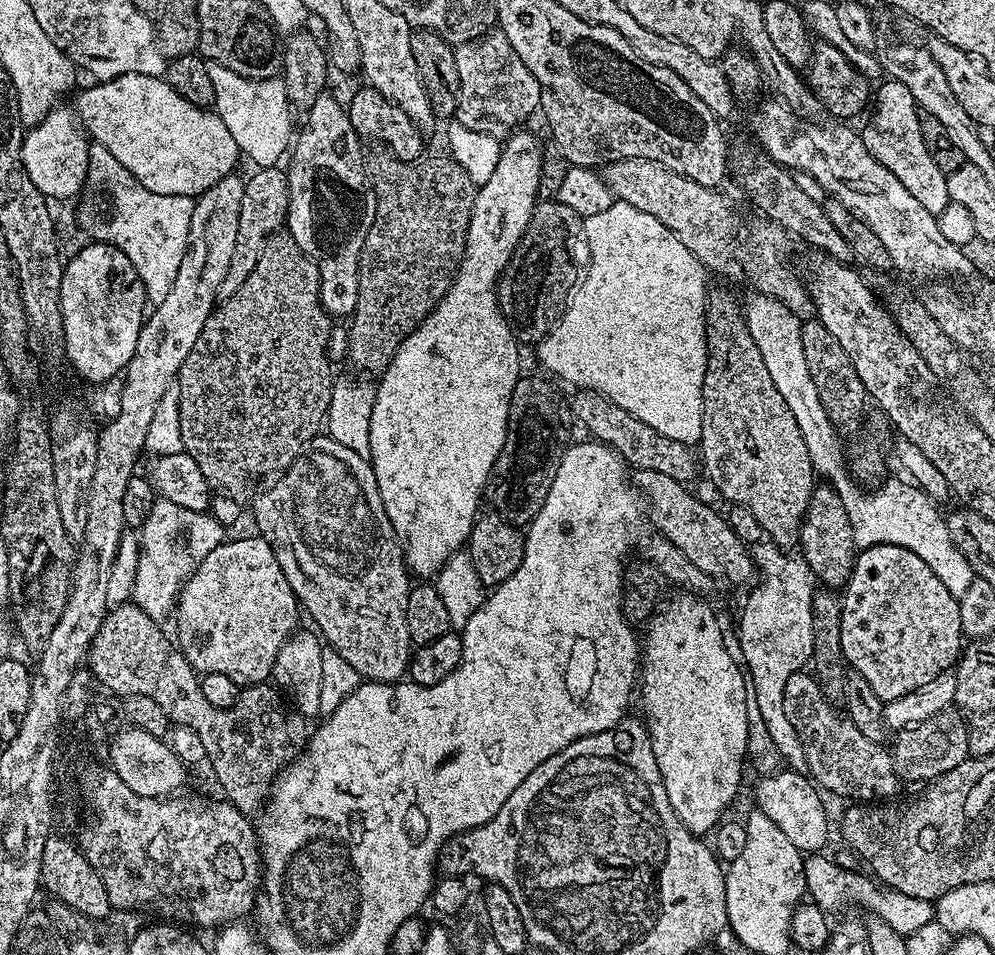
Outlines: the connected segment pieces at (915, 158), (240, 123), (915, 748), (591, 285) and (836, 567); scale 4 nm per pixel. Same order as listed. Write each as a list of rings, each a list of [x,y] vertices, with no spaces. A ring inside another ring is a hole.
[[[888,78],[877,85],[872,100],[872,118],[866,128],[861,129],[864,146],[903,186],[927,208],[930,213],[940,216],[949,207],[949,186],[947,173],[938,170],[926,144],[922,139],[920,111],[910,90],[902,82]]]
[[[209,63],[208,73],[210,74],[211,85],[214,86],[213,105],[215,112],[224,120],[224,124],[228,126],[234,140],[237,142],[241,153],[252,161],[256,162],[257,167],[275,167],[279,161],[278,158],[282,152],[290,144],[291,136],[294,128],[291,128],[291,112],[289,110],[288,101],[281,96],[282,84],[279,79],[270,80],[271,78],[253,79],[249,76],[243,76],[238,73],[237,69],[230,67],[224,63]]]
[[[953,706],[938,710],[938,714],[930,714],[926,722],[911,724],[908,728],[901,728],[895,733],[896,745],[891,745],[890,751],[894,763],[905,777],[912,780],[931,782],[954,770],[963,760],[969,759],[968,751],[968,721],[964,713]]]
[[[613,202],[608,208],[604,208],[600,213],[596,213],[595,219],[588,224],[588,237],[591,237],[592,252],[595,252],[595,263],[592,264],[592,272],[588,277],[588,283],[580,289],[576,300],[573,300],[572,308],[568,309],[566,314],[562,314],[560,320],[553,324],[548,335],[540,341],[538,351],[540,351],[540,364],[545,368],[545,373],[553,372],[560,380],[565,380],[576,390],[587,390],[590,392],[601,392],[610,402],[622,406],[634,418],[646,422],[646,426],[654,426],[658,434],[666,438],[674,438],[678,442],[689,446],[699,445],[700,435],[702,434],[702,382],[706,374],[706,362],[708,361],[708,346],[704,343],[704,301],[706,299],[706,283],[704,284],[704,275],[706,269],[700,263],[699,258],[675,236],[668,236],[670,229],[658,218],[648,220],[648,211],[643,212],[634,206],[621,202]]]
[[[824,482],[821,485],[821,488],[819,485],[812,489],[810,506],[806,510],[804,521],[800,524],[798,550],[804,555],[810,570],[823,587],[825,584],[828,588],[840,590],[847,585],[852,568],[856,564],[858,547],[842,498],[829,483]]]

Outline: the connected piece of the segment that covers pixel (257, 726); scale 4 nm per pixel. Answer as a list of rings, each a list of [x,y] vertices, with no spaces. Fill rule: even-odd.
[[[133,602],[115,605],[107,613],[86,655],[95,683],[117,692],[120,698],[146,695],[161,706],[173,725],[200,732],[207,763],[212,763],[212,772],[225,792],[227,803],[234,805],[243,816],[255,817],[271,797],[272,786],[286,764],[284,756],[293,755],[292,732],[284,713],[285,701],[280,701],[281,693],[268,682],[250,684],[241,687],[236,704],[212,712],[202,692],[201,677],[159,627],[139,605]]]

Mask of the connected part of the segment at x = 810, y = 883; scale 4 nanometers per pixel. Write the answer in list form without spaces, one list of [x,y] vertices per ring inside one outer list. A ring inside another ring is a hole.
[[[824,854],[809,855],[804,861],[804,882],[807,895],[811,903],[823,910],[840,908],[847,900],[857,900],[858,903],[870,908],[868,910],[871,915],[884,919],[904,937],[933,920],[933,901],[885,890],[875,879],[865,876],[859,876],[858,873],[851,872],[848,868],[839,868],[834,861],[827,860]]]

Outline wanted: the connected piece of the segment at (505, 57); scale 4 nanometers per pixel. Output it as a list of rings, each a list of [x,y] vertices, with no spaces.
[[[503,34],[496,36],[477,35],[464,44],[457,44],[454,48],[457,62],[457,78],[460,88],[457,90],[457,106],[454,120],[466,126],[468,130],[477,131],[480,134],[488,134],[497,138],[507,138],[512,135],[519,120],[524,120],[540,106],[540,87],[530,74],[528,67],[518,58],[518,54],[512,49]]]

